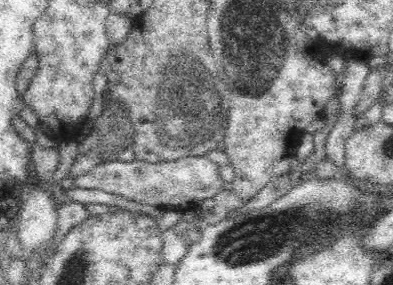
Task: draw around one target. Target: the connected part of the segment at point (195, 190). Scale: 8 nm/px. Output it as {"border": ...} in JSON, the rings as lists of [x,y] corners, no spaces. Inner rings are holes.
{"border":[[[187,156],[159,163],[147,163],[137,159],[123,162],[118,159],[96,165],[90,171],[77,175],[73,182],[74,187],[101,189],[137,203],[180,212],[199,207],[202,201],[219,195],[224,189],[219,166],[206,156]]]}

